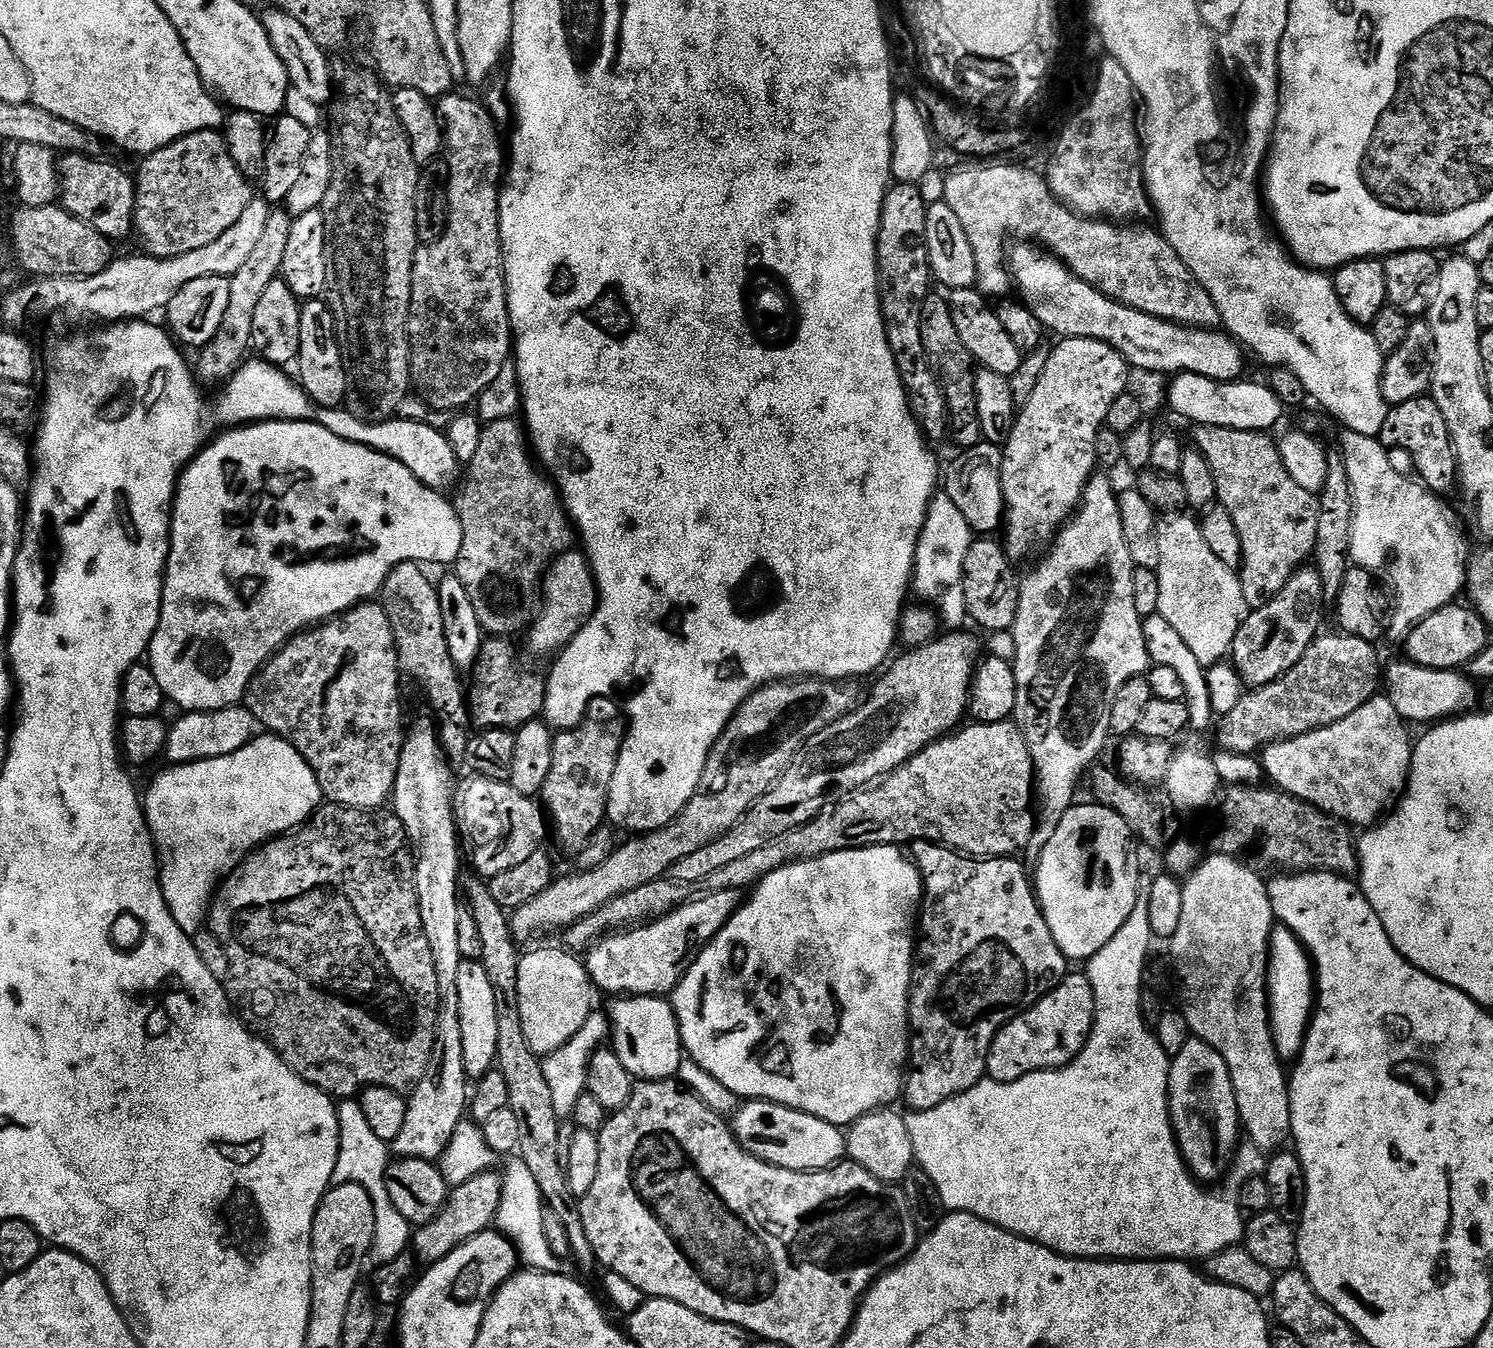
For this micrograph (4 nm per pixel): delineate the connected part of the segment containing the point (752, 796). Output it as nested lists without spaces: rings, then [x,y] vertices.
[[[797,678],[787,682],[766,684],[763,688],[759,688],[736,711],[734,718],[718,738],[716,747],[710,750],[708,761],[702,770],[702,778],[692,795],[692,801],[677,814],[676,819],[653,832],[633,835],[625,844],[623,841],[616,852],[610,854],[610,858],[606,858],[602,866],[594,866],[594,870],[585,872],[572,870],[569,871],[569,876],[564,876],[561,880],[560,877],[553,879],[552,885],[542,890],[538,898],[530,898],[526,906],[515,909],[511,913],[513,939],[523,942],[523,940],[532,940],[535,936],[544,936],[547,932],[559,933],[574,922],[594,914],[594,910],[606,906],[606,902],[630,894],[630,890],[638,890],[638,886],[646,886],[655,880],[665,879],[671,873],[674,862],[702,850],[702,846],[714,842],[729,828],[734,827],[756,805],[758,798],[765,796],[780,781],[780,777],[799,756],[806,742],[810,742],[810,738],[814,738],[814,734],[821,732],[830,722],[841,720],[847,712],[851,712],[856,707],[857,703],[858,697],[852,686],[844,682],[819,678]]]

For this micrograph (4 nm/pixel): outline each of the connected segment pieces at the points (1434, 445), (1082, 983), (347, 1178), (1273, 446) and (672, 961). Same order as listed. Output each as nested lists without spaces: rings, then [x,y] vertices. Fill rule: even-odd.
[[[1425,394],[1410,398],[1410,402],[1393,404],[1386,414],[1386,422],[1378,437],[1379,443],[1388,448],[1397,448],[1412,459],[1418,475],[1424,479],[1425,489],[1436,494],[1445,494],[1458,484],[1456,467],[1456,447],[1452,445],[1452,435],[1446,426],[1446,418],[1441,405]],[[1384,443],[1384,444],[1383,444]]]
[[[1069,974],[1029,1012],[1011,1020],[994,1038],[988,1055],[987,1075],[993,1080],[1014,1082],[1031,1072],[1062,1068],[1086,1046],[1096,1020],[1096,999],[1087,975]]]
[[[348,1098],[337,1107],[338,1126],[340,1127],[340,1149],[338,1150],[338,1162],[334,1162],[334,1174],[332,1184],[357,1184],[366,1190],[370,1196],[370,1202],[374,1202],[374,1238],[372,1239],[372,1251],[370,1260],[373,1265],[394,1262],[402,1253],[409,1251],[413,1225],[398,1214],[398,1206],[390,1202],[390,1190],[386,1190],[386,1178],[388,1177],[388,1165],[390,1163],[390,1148],[374,1134],[374,1130],[368,1124],[366,1114],[362,1114],[362,1106],[359,1099]]]
[[[1200,426],[1195,431],[1194,447],[1203,454],[1206,462],[1210,462],[1210,470],[1214,470],[1219,507],[1230,510],[1230,518],[1234,518],[1234,526],[1238,526],[1238,538],[1242,538],[1244,563],[1238,569],[1242,594],[1249,609],[1261,608],[1282,591],[1295,572],[1299,572],[1313,559],[1320,509],[1317,493],[1302,490],[1302,486],[1298,486],[1298,482],[1290,478],[1290,473],[1282,462],[1280,445],[1267,436],[1267,431],[1230,430],[1222,426]]]
[[[733,888],[700,894],[697,900],[689,899],[670,914],[660,916],[657,920],[600,937],[586,952],[589,981],[599,991],[601,988],[602,991],[609,992],[609,997],[612,998],[625,996],[667,997],[676,991],[680,980],[687,974],[688,967],[695,962],[698,953],[720,933],[722,926],[726,926],[726,922],[730,922],[730,918],[738,911],[741,903],[742,893]]]

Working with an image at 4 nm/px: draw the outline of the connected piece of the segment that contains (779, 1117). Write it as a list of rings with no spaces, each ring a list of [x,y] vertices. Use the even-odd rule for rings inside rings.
[[[748,1100],[731,1117],[736,1140],[750,1154],[767,1164],[795,1172],[817,1172],[832,1168],[848,1155],[845,1129],[822,1118],[775,1104],[769,1100]]]

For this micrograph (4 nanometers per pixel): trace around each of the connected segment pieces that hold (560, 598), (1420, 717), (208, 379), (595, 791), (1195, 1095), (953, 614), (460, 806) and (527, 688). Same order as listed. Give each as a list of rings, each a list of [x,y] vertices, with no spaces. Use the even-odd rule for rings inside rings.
[[[569,550],[556,557],[542,581],[542,607],[527,629],[528,648],[536,656],[559,653],[586,626],[598,603],[596,577],[588,564],[588,557],[580,550]]]
[[[1407,658],[1396,660],[1392,665],[1387,665],[1382,676],[1382,684],[1392,708],[1405,722],[1413,725],[1431,725],[1433,722],[1443,722],[1449,718],[1459,717],[1467,713],[1476,704],[1477,685],[1463,671],[1434,670],[1413,664]],[[1476,687],[1476,688],[1475,688]],[[1413,720],[1413,721],[1412,721]],[[1432,720],[1432,721],[1431,721]]]
[[[272,210],[268,213],[268,221],[264,227],[255,249],[247,260],[232,277],[230,277],[230,303],[226,305],[226,315],[222,317],[222,326],[218,326],[218,334],[210,338],[210,342],[204,348],[199,349],[200,356],[194,360],[194,375],[201,385],[217,384],[223,386],[244,363],[250,352],[252,342],[252,323],[254,322],[254,310],[258,307],[259,300],[270,286],[270,282],[280,275],[282,258],[286,255],[286,245],[290,238],[290,226],[293,217],[287,211]]]
[[[583,722],[576,728],[557,731],[552,738],[554,758],[550,761],[550,775],[546,778],[546,786],[539,794],[543,811],[550,821],[550,832],[556,835],[556,844],[568,855],[575,858],[590,842],[590,838],[602,827],[605,827],[608,815],[608,795],[610,794],[610,782],[614,782],[614,770],[618,766],[621,733],[616,733],[608,724],[590,724]]]
[[[1193,1038],[1186,1042],[1186,1046],[1182,1046],[1182,1050],[1178,1050],[1176,1056],[1171,1057],[1168,1069],[1168,1112],[1172,1116],[1176,1144],[1192,1175],[1201,1182],[1223,1181],[1236,1159],[1242,1140],[1242,1125],[1238,1102],[1234,1098],[1234,1086],[1230,1082],[1230,1070],[1226,1070],[1226,1062],[1222,1062],[1222,1054],[1218,1054],[1214,1046],[1206,1046],[1206,1042]]]
[[[937,494],[932,498],[932,505],[928,507],[928,517],[924,523],[922,534],[918,538],[916,547],[916,569],[912,572],[912,588],[921,596],[925,605],[931,606],[941,625],[948,630],[960,630],[965,627],[968,620],[966,610],[966,594],[964,593],[964,563],[966,554],[970,550],[974,539],[974,533],[966,518],[962,518],[962,510],[950,502],[950,498],[943,494]]]
[[[475,774],[465,775],[465,780],[455,785],[454,811],[456,813],[456,826],[462,841],[463,851],[472,859],[472,864],[481,877],[491,878],[498,874],[506,874],[506,870],[514,870],[530,858],[530,854],[541,851],[546,836],[546,816],[541,805],[531,796],[518,794],[514,786],[503,780],[491,780],[485,776]]]
[[[488,638],[480,648],[476,664],[470,670],[470,691],[466,699],[470,720],[477,729],[506,728],[515,730],[543,713],[544,699],[548,689],[545,677],[539,676],[520,657],[518,649],[508,638]]]

